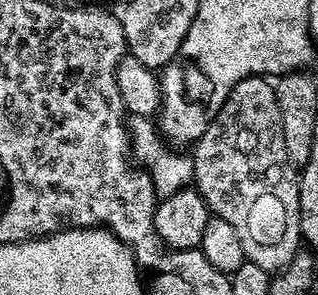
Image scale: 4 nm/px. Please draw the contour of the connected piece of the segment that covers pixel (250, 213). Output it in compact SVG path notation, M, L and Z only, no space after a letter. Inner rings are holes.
M246 77L233 87L217 115L208 123L201 139L193 146L195 169L193 185L212 214L237 231L241 239L244 258L274 275L284 269L301 248L299 232L299 183L296 166L286 157L285 140L282 135L281 112L275 98L275 86L263 77Z

